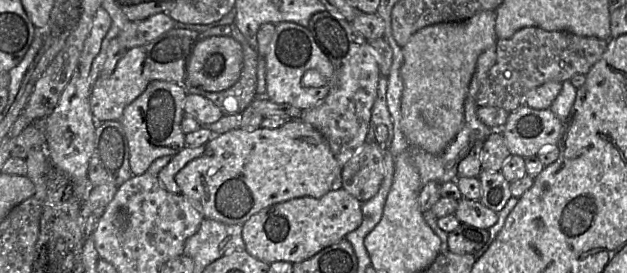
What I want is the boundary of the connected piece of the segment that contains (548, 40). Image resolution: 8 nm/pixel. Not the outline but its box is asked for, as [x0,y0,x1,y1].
[476,27,608,111]

